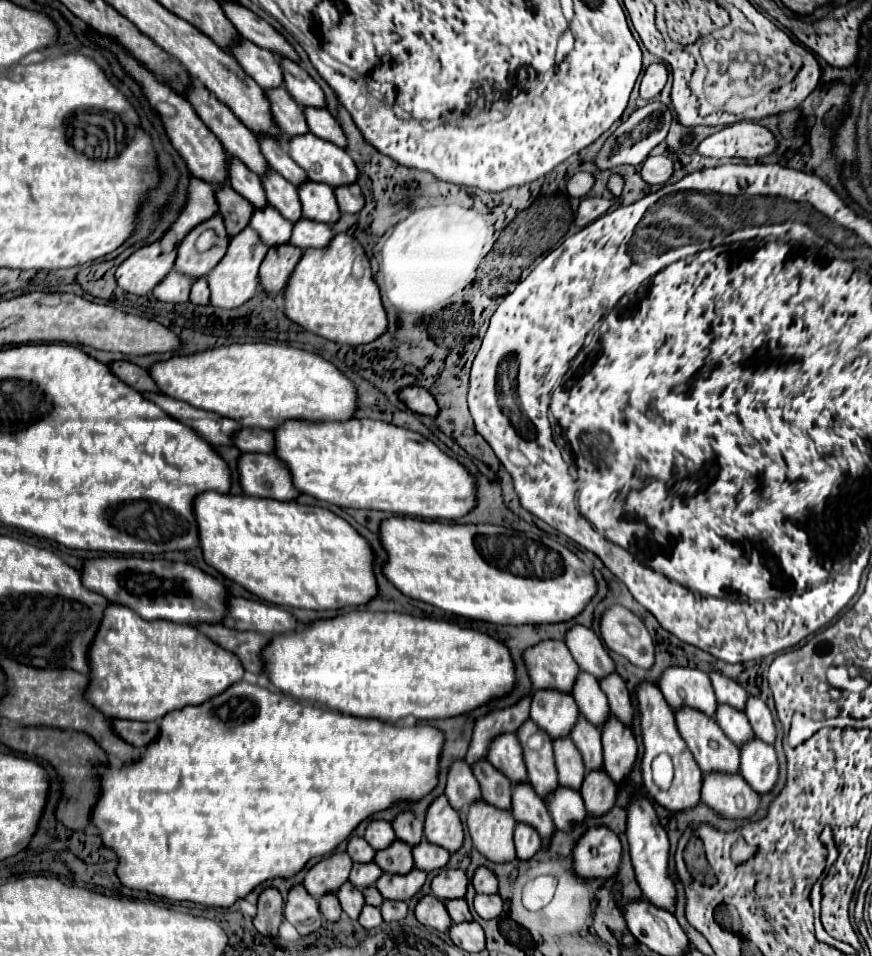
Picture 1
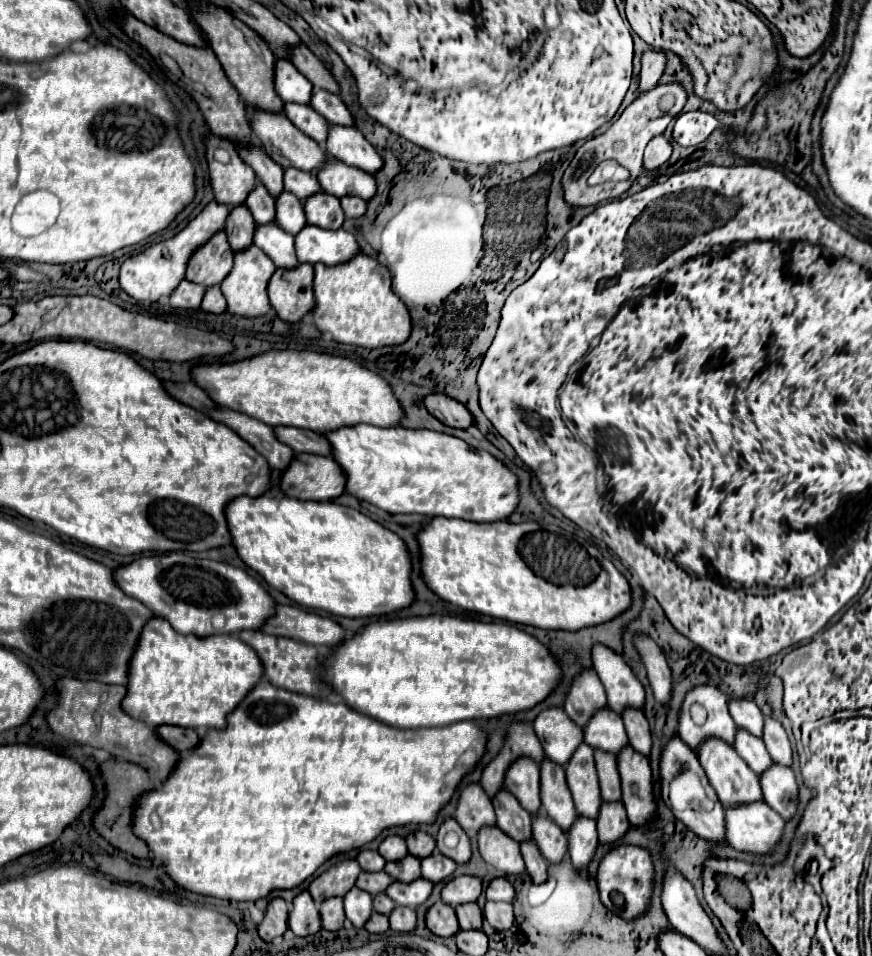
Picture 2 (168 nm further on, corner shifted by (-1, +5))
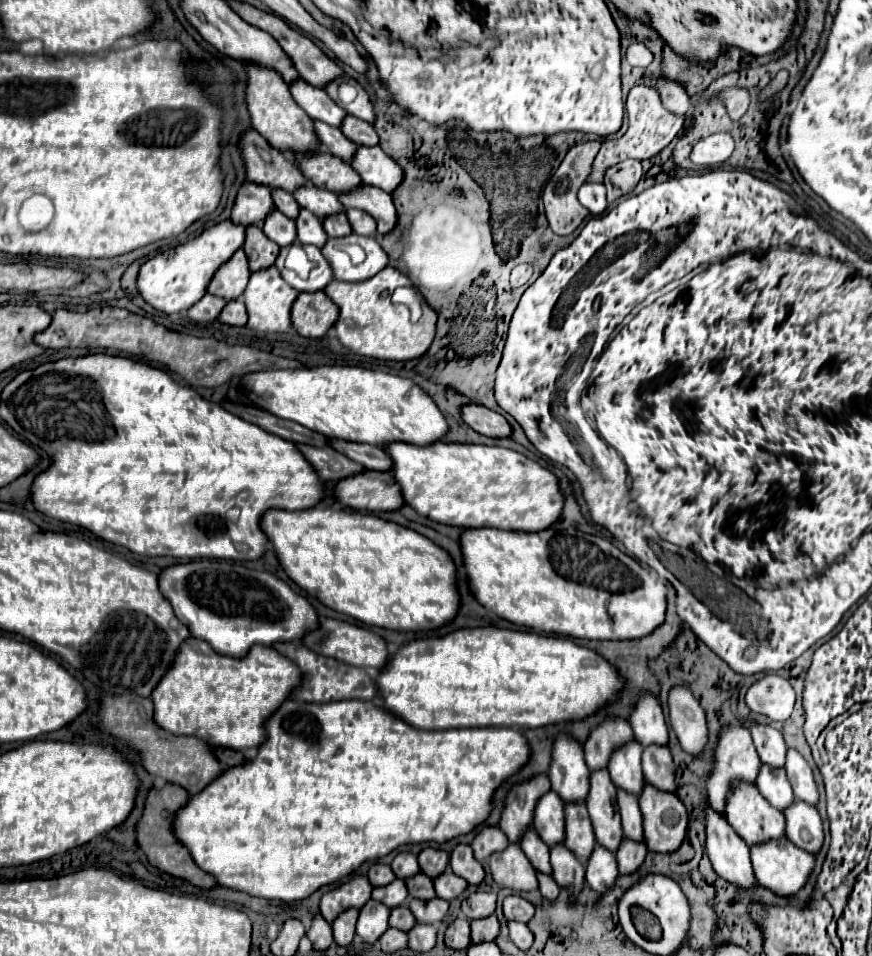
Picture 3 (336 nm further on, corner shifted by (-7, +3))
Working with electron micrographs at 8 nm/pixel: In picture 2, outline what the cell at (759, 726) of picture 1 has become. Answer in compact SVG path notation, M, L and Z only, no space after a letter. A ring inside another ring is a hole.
M764 717L766 725L764 725L764 743L766 749L770 753L770 757L784 767L792 767L792 747L788 741L788 735L784 731L784 727L780 725L780 721L772 719L772 717Z

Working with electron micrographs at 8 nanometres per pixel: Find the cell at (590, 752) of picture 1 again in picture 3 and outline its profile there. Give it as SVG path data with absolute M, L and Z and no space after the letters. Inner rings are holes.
M626 791L616 793L616 803L622 815L622 829L628 839L642 841L642 813L638 807L638 799L634 795L626 795Z

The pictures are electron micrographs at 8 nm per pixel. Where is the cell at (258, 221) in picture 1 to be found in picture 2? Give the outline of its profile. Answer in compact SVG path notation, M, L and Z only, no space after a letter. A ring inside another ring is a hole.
M258 225L254 245L260 247L280 269L296 269L300 265L296 259L294 237L284 233L278 225Z

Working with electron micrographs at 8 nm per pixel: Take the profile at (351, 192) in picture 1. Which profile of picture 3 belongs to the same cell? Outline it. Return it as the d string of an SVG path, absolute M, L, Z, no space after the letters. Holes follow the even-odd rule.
M346 209L352 231L358 235L372 235L376 231L376 221L362 209Z

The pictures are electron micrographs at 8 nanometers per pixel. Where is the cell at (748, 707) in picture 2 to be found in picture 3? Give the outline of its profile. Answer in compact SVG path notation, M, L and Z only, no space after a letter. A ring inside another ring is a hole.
M754 723L750 727L756 751L762 759L762 763L780 769L784 767L784 757L786 757L786 743L784 737L778 729L772 729L770 725L762 725L762 723Z

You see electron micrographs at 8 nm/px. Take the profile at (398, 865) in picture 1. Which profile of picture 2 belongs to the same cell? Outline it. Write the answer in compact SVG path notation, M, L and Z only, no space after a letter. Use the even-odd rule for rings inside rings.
M408 855L402 861L394 861L394 863L386 863L384 869L388 875L392 875L392 879L402 881L402 883L410 883L416 881L420 875L420 861L416 861L416 857Z

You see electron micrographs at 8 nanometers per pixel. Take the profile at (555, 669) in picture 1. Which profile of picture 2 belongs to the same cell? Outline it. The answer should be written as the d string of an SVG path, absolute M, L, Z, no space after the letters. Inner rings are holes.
M584 671L574 685L570 687L570 693L566 697L566 715L580 727L584 729L588 721L598 713L600 709L606 709L606 693L604 687L594 671Z

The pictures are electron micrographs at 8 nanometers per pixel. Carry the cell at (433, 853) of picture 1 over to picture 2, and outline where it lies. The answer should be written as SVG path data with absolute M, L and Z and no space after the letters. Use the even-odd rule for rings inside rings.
M438 851L422 861L422 877L432 883L440 883L448 879L454 871L456 871L456 863Z

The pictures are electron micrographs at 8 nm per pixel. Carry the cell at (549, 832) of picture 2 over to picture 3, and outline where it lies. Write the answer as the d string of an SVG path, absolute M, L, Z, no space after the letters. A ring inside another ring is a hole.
M558 843L550 847L550 865L554 881L560 887L566 887L568 891L574 891L574 895L578 895L584 887L584 865L578 861L578 857L562 843Z

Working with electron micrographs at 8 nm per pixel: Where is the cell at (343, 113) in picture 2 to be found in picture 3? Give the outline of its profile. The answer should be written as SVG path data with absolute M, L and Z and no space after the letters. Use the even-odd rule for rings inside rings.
M346 115L346 121L342 121L340 129L356 145L376 145L378 143L378 135L376 135L374 127L354 115Z

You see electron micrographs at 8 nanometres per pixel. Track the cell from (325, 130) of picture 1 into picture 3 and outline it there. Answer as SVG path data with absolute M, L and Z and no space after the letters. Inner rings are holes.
M360 145L354 153L354 157L350 159L350 165L362 177L362 183L380 187L388 193L392 193L402 181L400 165L394 159L390 159L380 149L380 145L374 145L374 147Z

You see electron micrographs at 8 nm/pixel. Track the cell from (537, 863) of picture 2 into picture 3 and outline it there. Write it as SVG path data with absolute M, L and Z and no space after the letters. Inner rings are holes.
M538 871L538 883L540 883L540 893L542 893L542 897L546 897L546 899L550 899L550 901L554 901L554 899L558 897L560 887L558 887L558 883L552 879L552 875L546 875L546 873L540 873L540 871Z

